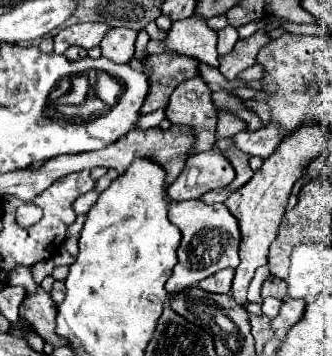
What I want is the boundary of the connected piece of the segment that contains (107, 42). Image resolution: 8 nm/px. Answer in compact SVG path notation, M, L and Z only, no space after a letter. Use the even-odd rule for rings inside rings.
M113 28L101 40L101 56L117 64L127 64L135 54L137 32L129 28Z

